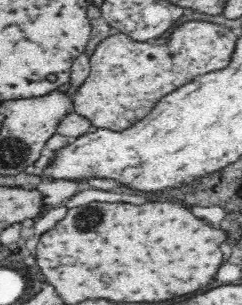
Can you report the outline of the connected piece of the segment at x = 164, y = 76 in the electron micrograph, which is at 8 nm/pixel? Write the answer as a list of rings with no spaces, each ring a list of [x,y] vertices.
[[[119,31],[100,41],[93,57],[89,57],[91,69],[87,79],[71,95],[75,113],[87,117],[97,129],[119,131],[143,119],[161,97],[175,91],[179,83],[185,83],[179,67],[171,63],[167,53],[161,51],[165,51],[161,45],[139,43]]]

